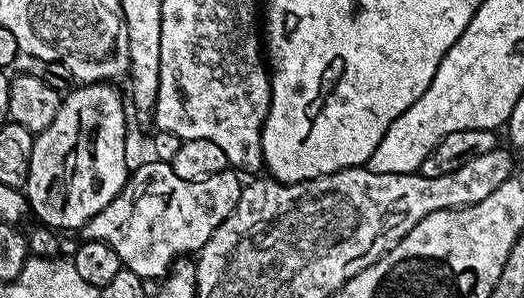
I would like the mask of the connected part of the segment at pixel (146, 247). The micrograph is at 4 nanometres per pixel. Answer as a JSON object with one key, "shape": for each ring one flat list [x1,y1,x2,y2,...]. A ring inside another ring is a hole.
{"shape":[[149,158,146,164,132,169,123,190,95,214,79,229,81,240,98,240,107,242,115,254,119,254,122,265,139,274,146,282,160,281,172,269,178,260,190,254,200,253,201,247,215,234,215,230,235,210,239,202,239,194,243,187,243,180,236,171,226,170,219,174,211,174,202,180,188,180,179,178,175,174,172,163]]}

